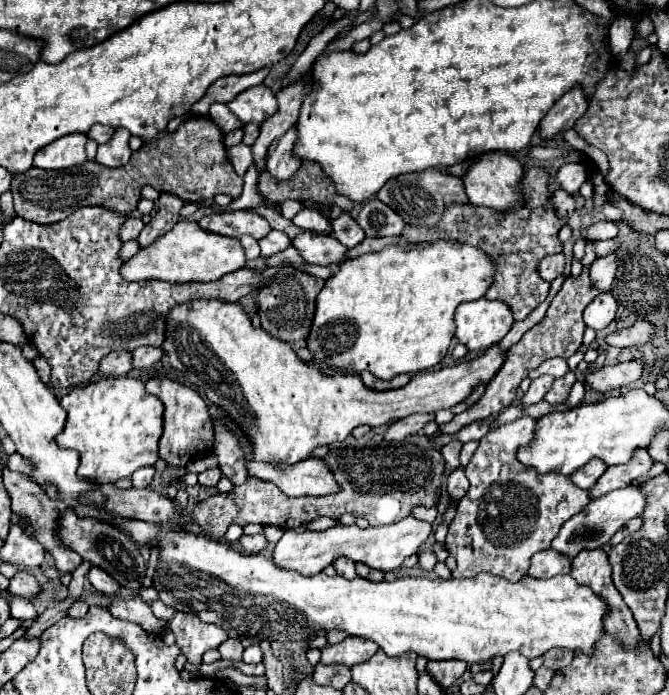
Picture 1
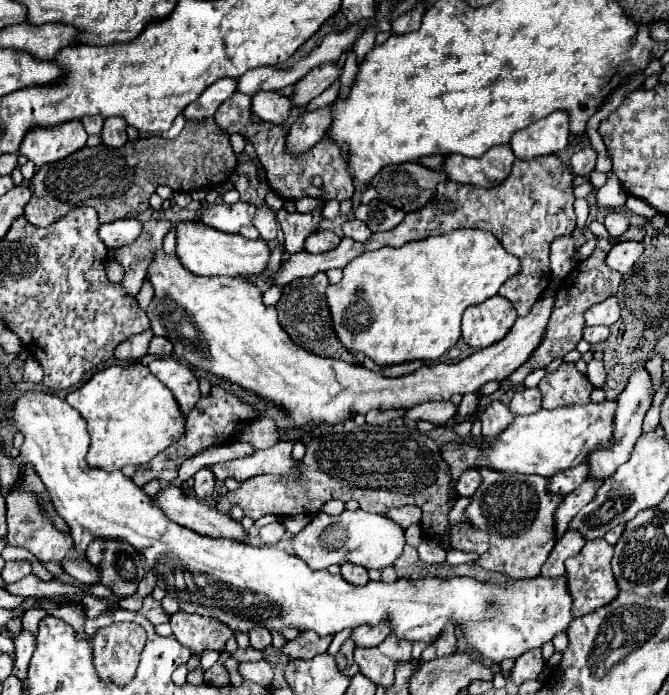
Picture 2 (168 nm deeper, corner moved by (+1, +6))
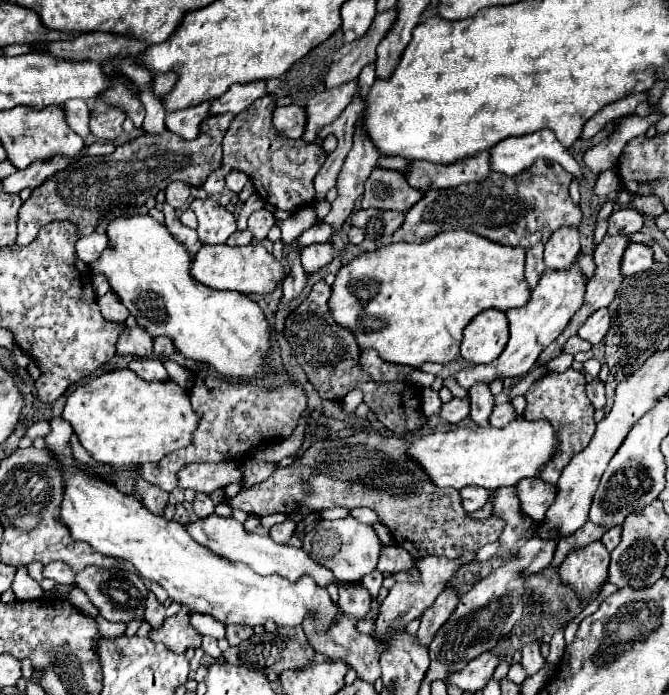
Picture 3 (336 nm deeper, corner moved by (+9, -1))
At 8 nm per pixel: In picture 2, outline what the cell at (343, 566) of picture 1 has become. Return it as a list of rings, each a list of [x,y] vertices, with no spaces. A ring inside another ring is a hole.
[[[343,564],[343,566],[341,566],[341,576],[343,576],[343,580],[347,580],[349,584],[367,584],[367,582],[369,582],[367,568],[357,566],[357,564]]]

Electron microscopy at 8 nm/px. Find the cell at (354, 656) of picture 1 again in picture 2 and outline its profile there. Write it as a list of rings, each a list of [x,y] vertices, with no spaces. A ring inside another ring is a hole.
[[[381,624],[381,628],[367,628],[367,626],[365,628],[355,628],[353,634],[351,634],[355,644],[365,646],[365,648],[381,644],[387,636],[389,636],[389,628],[385,628],[385,624]]]

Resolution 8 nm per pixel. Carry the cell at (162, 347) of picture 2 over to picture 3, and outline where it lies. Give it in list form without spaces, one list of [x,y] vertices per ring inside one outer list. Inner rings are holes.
[[[157,337],[155,339],[155,345],[153,345],[153,355],[159,357],[159,359],[167,359],[169,355],[175,353],[175,347],[171,343],[171,339],[165,339],[165,337]]]

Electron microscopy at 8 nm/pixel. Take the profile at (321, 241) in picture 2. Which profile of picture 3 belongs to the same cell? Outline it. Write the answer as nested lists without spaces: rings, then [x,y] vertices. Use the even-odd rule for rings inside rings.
[[[315,243],[315,245],[307,245],[301,251],[301,263],[305,267],[307,273],[313,273],[317,269],[321,269],[323,265],[331,263],[335,257],[335,249],[331,243]]]

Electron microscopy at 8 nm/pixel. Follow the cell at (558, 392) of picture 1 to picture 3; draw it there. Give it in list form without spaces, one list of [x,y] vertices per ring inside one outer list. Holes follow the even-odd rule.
[[[567,369],[565,373],[547,373],[543,379],[533,383],[529,391],[525,393],[527,397],[527,407],[523,417],[527,421],[537,421],[537,419],[549,419],[557,429],[559,429],[559,439],[561,439],[561,453],[557,453],[557,459],[549,463],[551,467],[545,467],[541,471],[541,479],[547,483],[557,483],[561,469],[571,461],[575,453],[579,453],[583,447],[587,447],[589,439],[593,437],[595,431],[595,419],[593,419],[593,405],[585,395],[585,375],[573,369]]]

